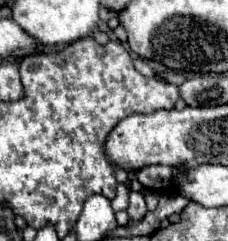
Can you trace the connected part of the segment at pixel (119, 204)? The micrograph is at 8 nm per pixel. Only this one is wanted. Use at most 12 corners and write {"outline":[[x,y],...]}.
{"outline":[[118,186],[112,208],[116,212],[128,208],[128,190]]}

